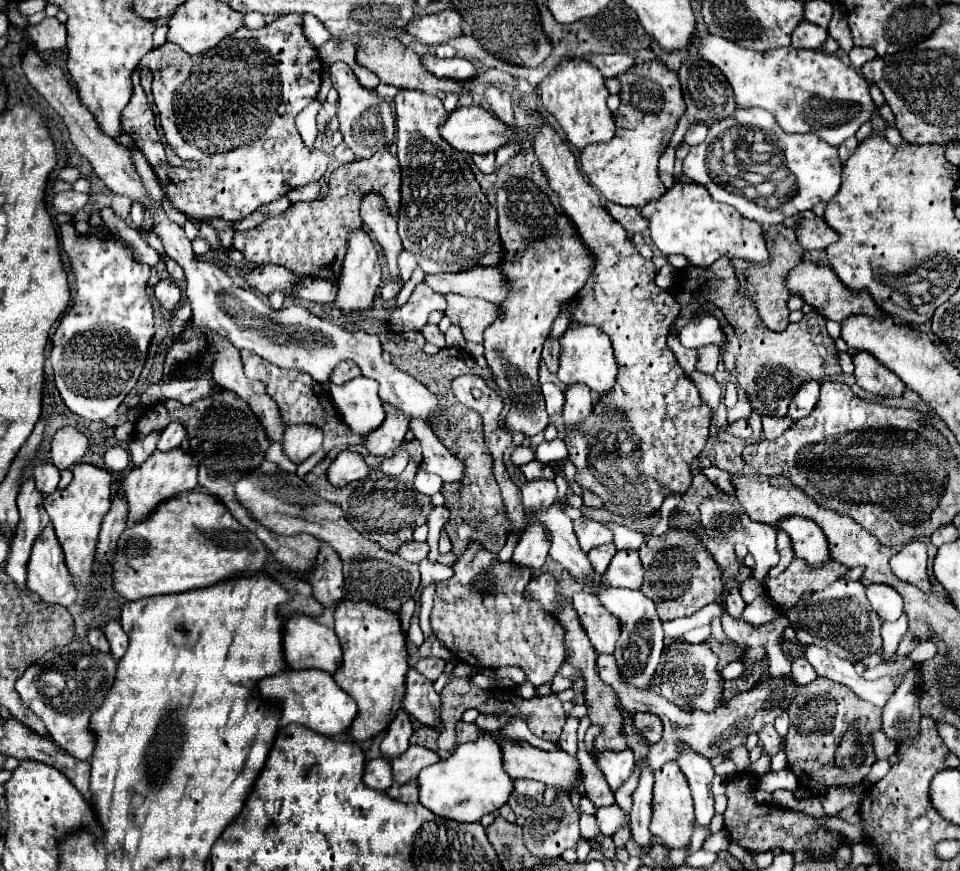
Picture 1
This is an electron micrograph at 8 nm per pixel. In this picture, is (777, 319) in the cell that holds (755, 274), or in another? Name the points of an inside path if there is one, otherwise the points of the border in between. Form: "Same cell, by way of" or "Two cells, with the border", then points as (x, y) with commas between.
Same cell, by way of (764, 299)

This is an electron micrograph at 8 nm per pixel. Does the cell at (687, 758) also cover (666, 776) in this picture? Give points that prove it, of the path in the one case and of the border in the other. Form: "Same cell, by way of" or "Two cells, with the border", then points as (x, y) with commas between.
Two cells, with the border (676, 761), (681, 773), (684, 773), (691, 790), (695, 806), (695, 825)

